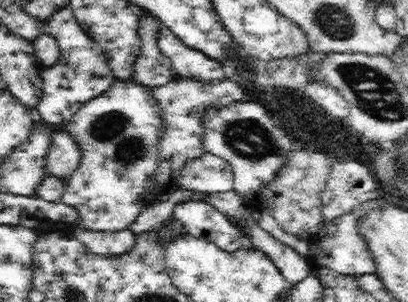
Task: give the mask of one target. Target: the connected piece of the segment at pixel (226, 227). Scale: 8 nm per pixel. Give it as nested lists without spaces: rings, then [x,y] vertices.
[[[208,202],[176,205],[174,215],[186,224],[189,234],[200,235],[225,251],[242,247],[239,228]]]

